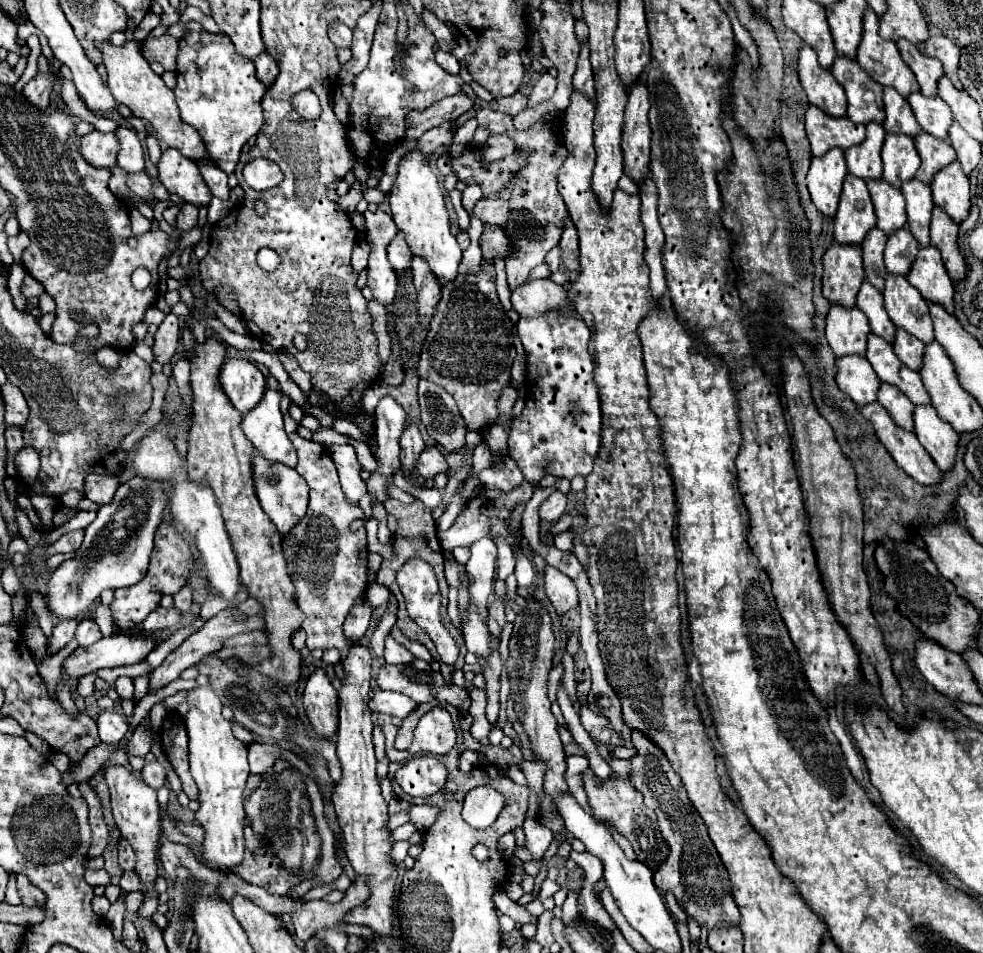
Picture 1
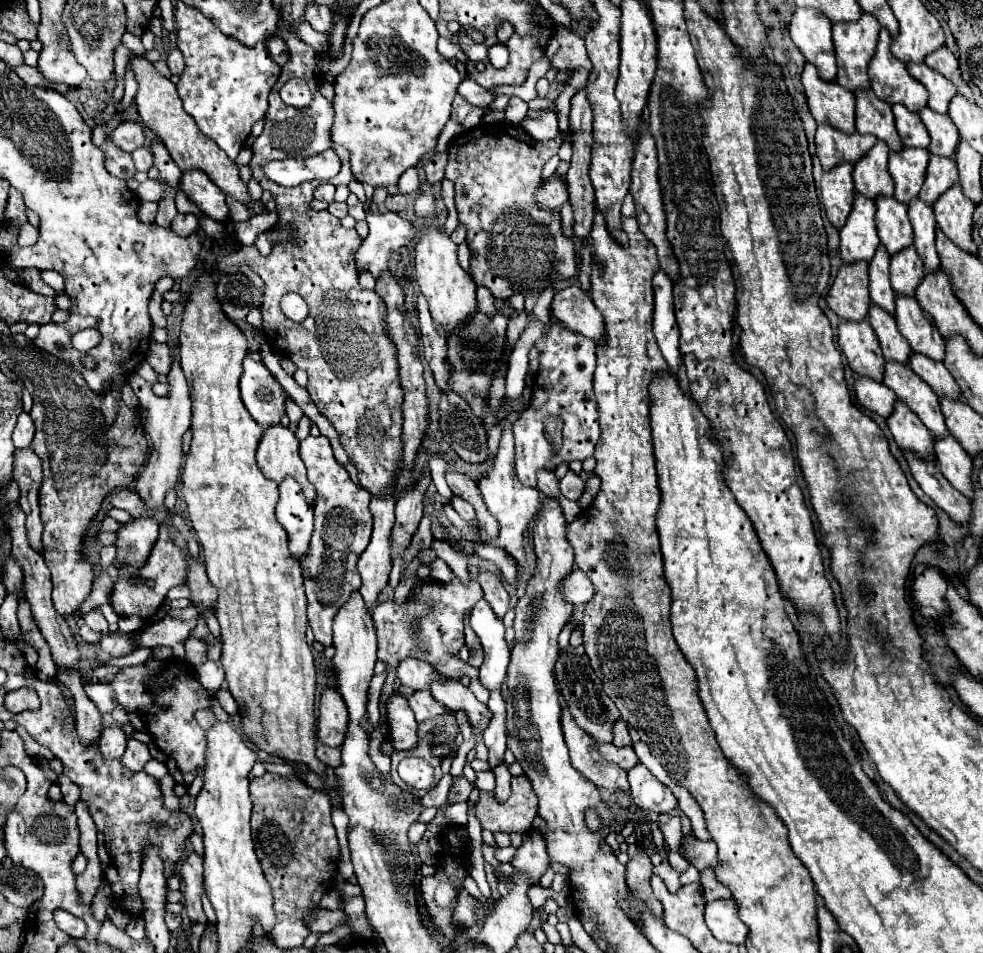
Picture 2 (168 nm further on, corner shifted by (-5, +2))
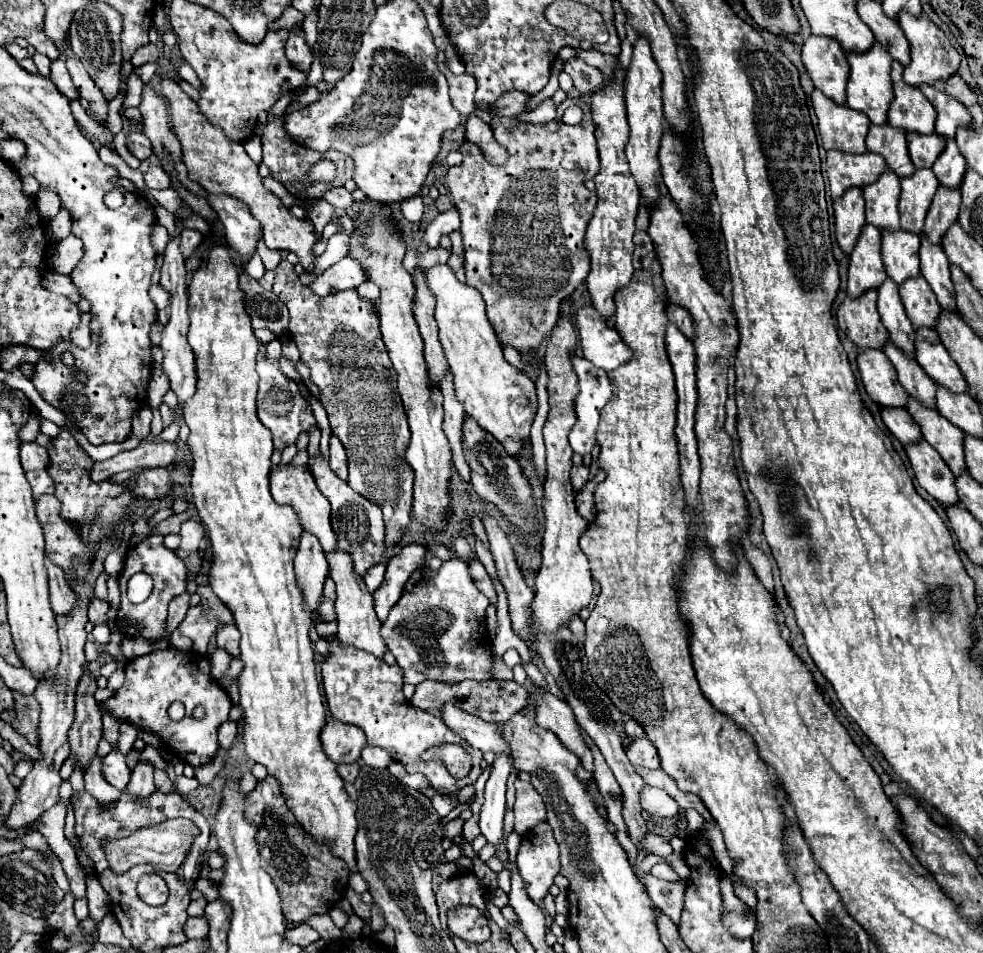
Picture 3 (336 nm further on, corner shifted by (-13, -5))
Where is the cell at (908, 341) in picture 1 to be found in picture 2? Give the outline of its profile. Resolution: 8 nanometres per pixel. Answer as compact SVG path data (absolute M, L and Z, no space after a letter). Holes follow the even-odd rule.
M913 353L909 357L909 367L933 389L937 397L947 397L947 399L959 399L961 391L951 377L951 373L945 369L941 361L933 361L929 357L921 357L921 353Z

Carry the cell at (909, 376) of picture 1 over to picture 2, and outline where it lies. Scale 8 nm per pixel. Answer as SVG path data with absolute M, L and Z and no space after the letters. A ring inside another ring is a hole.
M887 361L883 383L893 389L897 399L903 401L923 421L933 437L941 439L947 435L939 397L933 397L933 393L929 393L929 385L925 385L925 381L921 381L909 367Z

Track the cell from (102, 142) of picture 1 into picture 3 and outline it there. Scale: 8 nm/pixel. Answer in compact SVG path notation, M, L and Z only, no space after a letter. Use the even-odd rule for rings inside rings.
M129 132L129 136L127 136L127 148L141 162L151 156L151 142L149 142L149 138L143 132Z

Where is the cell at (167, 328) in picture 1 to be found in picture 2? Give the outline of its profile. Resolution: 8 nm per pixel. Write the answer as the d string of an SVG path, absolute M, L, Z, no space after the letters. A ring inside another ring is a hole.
M151 343L149 347L149 355L147 355L147 363L153 367L155 373L167 373L171 369L171 349L167 347L167 343L159 345L159 343Z

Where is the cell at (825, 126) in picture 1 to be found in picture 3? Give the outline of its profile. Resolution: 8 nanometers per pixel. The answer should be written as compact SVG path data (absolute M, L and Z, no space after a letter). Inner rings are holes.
M827 152L827 178L831 186L831 196L839 198L847 188L863 188L879 178L887 168L885 158L877 152L863 152L861 156L849 156L849 152Z

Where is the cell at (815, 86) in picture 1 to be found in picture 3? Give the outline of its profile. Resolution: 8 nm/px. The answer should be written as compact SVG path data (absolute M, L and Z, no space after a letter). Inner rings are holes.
M817 88L813 90L811 100L825 150L835 148L851 154L861 154L867 150L865 136L869 130L869 118L863 112L835 104Z

